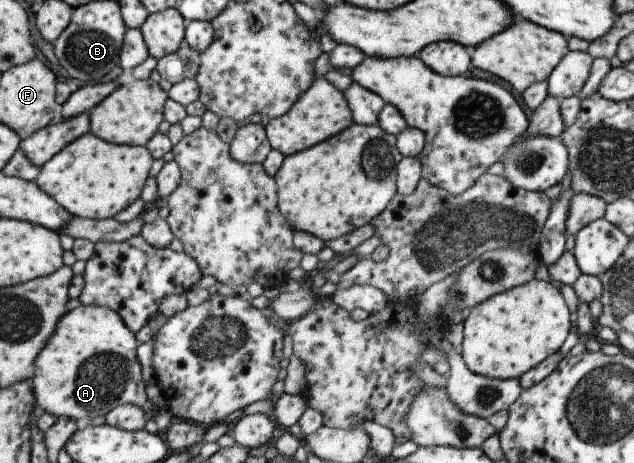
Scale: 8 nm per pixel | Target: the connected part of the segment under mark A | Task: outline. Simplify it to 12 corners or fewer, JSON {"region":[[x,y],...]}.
{"region":[[110,308],[67,311],[32,362],[35,407],[149,418],[138,344]]}

